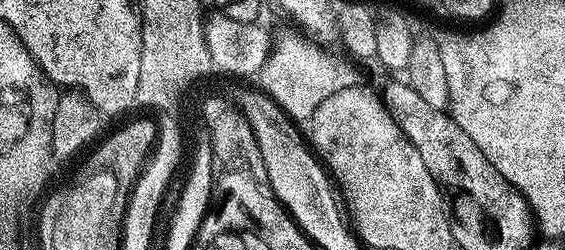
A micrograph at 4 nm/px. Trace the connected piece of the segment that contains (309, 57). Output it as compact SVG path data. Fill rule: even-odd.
M308 38L287 39L276 46L270 54L269 61L261 72L268 84L276 86L279 93L278 108L286 111L293 119L312 120L315 109L327 101L327 97L335 97L343 89L354 86L354 73L341 59L328 55L328 50Z

